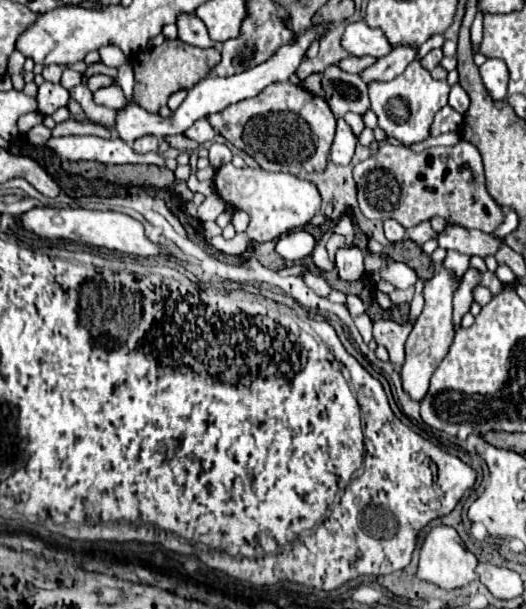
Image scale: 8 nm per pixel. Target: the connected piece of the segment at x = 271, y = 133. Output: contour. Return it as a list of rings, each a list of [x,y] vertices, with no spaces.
[[[291,82],[271,84],[255,98],[231,104],[207,120],[221,136],[253,156],[265,170],[303,176],[309,172],[321,172],[329,162],[329,148],[335,136],[335,116],[321,96]]]

